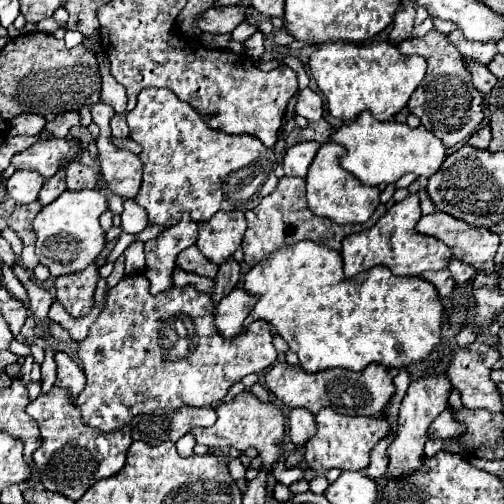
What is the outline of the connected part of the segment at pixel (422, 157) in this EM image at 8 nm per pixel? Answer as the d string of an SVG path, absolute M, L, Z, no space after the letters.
M362 112L358 120L344 124L340 130L336 130L332 142L338 142L346 148L346 156L342 156L340 164L368 186L394 184L400 176L408 172L430 178L440 170L448 156L448 148L424 126L410 128L408 124L400 122L378 122L372 112Z

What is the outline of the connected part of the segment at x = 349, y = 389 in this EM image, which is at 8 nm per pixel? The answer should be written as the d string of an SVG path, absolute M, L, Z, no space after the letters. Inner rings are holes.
M278 362L266 374L266 386L274 392L286 406L290 408L308 408L312 414L318 414L322 408L330 406L340 414L352 416L378 416L386 414L386 406L390 396L394 394L394 384L388 370L380 364L368 364L368 368L360 372L330 368L324 372L304 372L300 364Z

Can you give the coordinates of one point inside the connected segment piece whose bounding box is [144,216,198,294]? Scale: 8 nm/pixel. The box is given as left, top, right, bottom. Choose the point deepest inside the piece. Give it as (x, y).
(161, 252)

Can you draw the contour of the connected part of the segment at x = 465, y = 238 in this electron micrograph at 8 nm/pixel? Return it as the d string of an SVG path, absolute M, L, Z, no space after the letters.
M434 212L434 214L422 216L420 222L416 224L416 230L420 234L428 234L428 236L434 236L434 238L442 240L452 250L454 258L474 266L478 272L492 272L494 254L498 250L498 236L494 232L490 232L488 228L476 228L476 226L470 226L462 220L456 220L454 216L448 216L444 212Z

